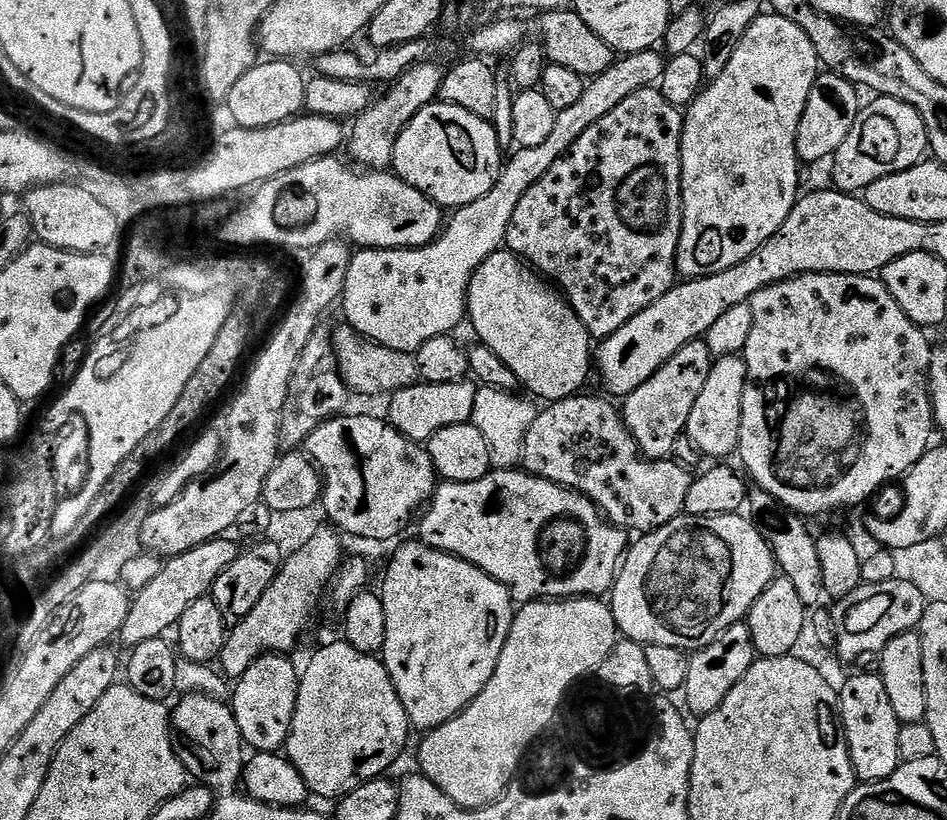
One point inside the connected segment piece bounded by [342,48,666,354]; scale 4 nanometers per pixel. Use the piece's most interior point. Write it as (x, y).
(398, 297)

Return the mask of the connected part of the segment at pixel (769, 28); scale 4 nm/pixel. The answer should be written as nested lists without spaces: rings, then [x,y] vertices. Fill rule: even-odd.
[[[761,14],[746,30],[746,38],[738,42],[738,50],[734,50],[726,70],[705,83],[696,101],[688,105],[680,143],[684,213],[676,271],[681,277],[709,276],[738,266],[786,222],[802,192],[802,165],[796,156],[798,122],[802,122],[806,98],[810,98],[810,90],[821,71],[814,42],[806,38],[802,26],[775,14]]]

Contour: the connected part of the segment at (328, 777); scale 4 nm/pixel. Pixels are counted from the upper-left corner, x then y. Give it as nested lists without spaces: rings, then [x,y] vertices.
[[[337,642],[320,648],[312,656],[312,661],[299,673],[297,686],[297,706],[289,732],[286,757],[305,779],[309,793],[313,797],[325,796],[331,802],[358,790],[371,780],[379,780],[384,772],[404,752],[408,744],[410,725],[406,706],[394,690],[394,682],[379,655],[362,654],[354,646]]]

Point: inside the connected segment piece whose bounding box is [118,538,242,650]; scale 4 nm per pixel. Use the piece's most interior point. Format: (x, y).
(156, 609)

